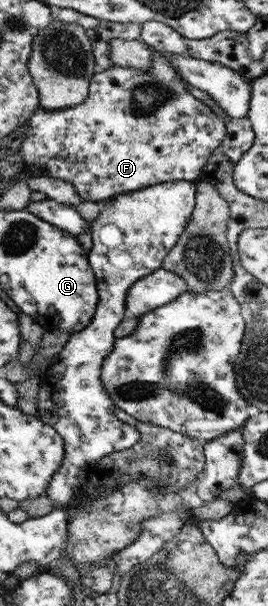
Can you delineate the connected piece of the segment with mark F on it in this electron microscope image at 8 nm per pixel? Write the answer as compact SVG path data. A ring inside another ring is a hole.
M154 50L151 54L151 69L149 71L114 65L111 69L105 69L105 71L95 74L90 82L90 96L86 99L86 102L81 103L75 108L55 109L52 111L41 108L33 113L33 117L28 122L26 135L24 135L19 151L23 157L23 161L25 161L25 168L23 168L24 175L31 178L50 177L68 181L74 184L75 189L84 201L97 203L107 198L117 197L119 194L135 192L159 183L179 180L197 181L205 172L206 164L209 162L211 154L222 145L227 131L223 118L219 118L205 103L202 103L199 99L195 99L193 93L190 92L190 86L173 69L173 65L169 63L169 59L166 58L165 54L157 50Z

